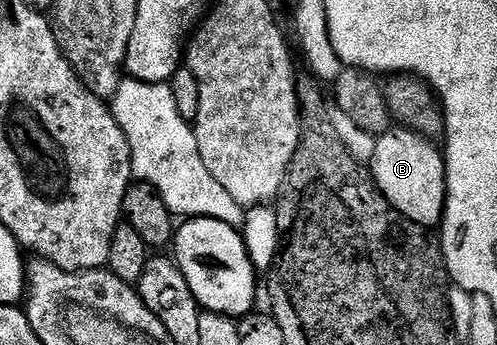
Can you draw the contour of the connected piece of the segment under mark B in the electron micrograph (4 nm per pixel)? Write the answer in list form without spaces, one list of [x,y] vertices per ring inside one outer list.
[[[392,128],[386,134],[376,137],[373,160],[369,163],[371,177],[379,185],[380,192],[389,200],[389,204],[401,216],[405,216],[409,221],[417,223],[419,226],[428,228],[438,227],[443,220],[443,205],[447,202],[447,164],[445,154],[439,150],[434,141],[423,138],[419,134],[414,134],[411,130],[402,128]]]

